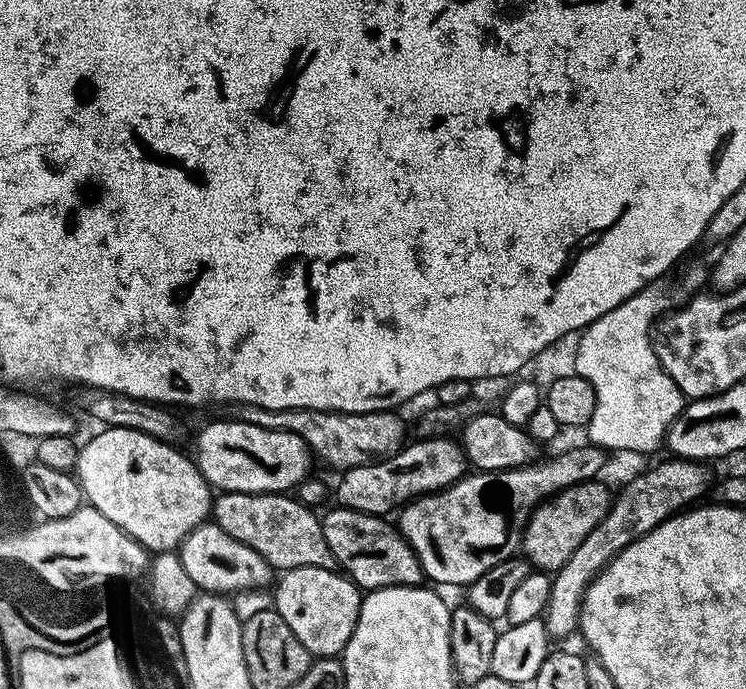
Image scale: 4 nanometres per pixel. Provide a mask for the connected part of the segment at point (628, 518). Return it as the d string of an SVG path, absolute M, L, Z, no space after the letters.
M667 458L661 464L650 466L640 476L615 493L606 518L586 534L586 542L570 554L570 558L552 576L550 602L543 614L544 625L549 637L568 636L577 631L580 623L580 607L592 580L626 546L633 544L639 536L654 530L662 521L675 516L681 510L695 505L700 495L707 493L708 472L703 463L694 460Z

